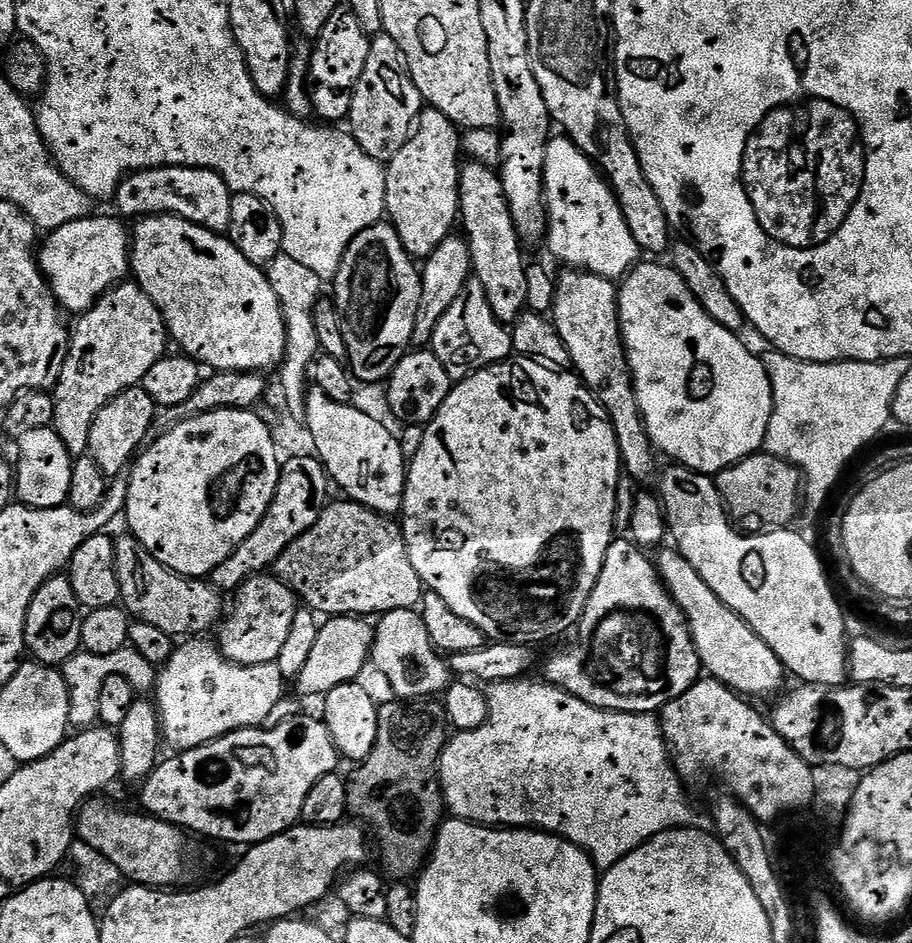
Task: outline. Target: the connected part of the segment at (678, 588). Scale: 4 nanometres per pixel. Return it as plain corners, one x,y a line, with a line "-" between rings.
671,551
662,553
660,560
658,556
660,578
676,605
686,614
703,671
711,679
720,680
733,692
748,698
768,696
776,691
779,693
785,687
786,669
774,650
770,650
770,646
762,642
760,635
739,614
720,601
718,594
714,594
714,590
706,586
698,570
690,566
681,552

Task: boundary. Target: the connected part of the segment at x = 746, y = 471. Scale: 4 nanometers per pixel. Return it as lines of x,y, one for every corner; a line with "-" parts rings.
747,456
745,460
723,468
715,477
715,482
733,521
749,520
752,524
764,524
760,526
780,530
791,525
788,523
802,508
802,473
799,468
777,456

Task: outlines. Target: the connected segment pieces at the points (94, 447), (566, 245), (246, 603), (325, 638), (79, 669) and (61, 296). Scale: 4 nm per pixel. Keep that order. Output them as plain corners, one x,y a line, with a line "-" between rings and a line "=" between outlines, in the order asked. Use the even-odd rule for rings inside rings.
142,386
126,389
110,400
106,406
102,406
102,410
98,410
94,426
90,426
87,455
97,462
106,477
119,477
123,473
120,471
124,467
125,471
133,463
134,457
145,447
149,439
157,411
158,405
150,398
150,394
146,394
=
563,134
553,135
546,146
544,206
548,213
546,245
548,244
549,250
552,251
553,258
561,260
564,266
593,272
596,276
616,282
627,276
641,259
640,247
638,242
634,242
634,234
630,234
630,226
626,226
626,218
615,194
612,193
612,185
594,161
=
257,574
237,588
231,600
226,615
218,625
218,647
221,654
230,663
243,667
276,662
290,634
290,626
294,626
294,616
298,607
296,593
275,574
=
334,616
325,619
320,626
318,642
306,658
306,666
297,674
294,681
295,691
302,695
322,694
327,696
334,686
353,683
356,676
369,663
372,644
375,642
376,629
371,619
362,616
=
125,645
122,650
112,654
94,655
91,652
80,651
62,666
64,685
68,690
68,721
71,727
78,730
93,727
98,721
98,695
102,692
102,685
106,679
119,675
140,694
146,694
155,689
157,682
157,667
147,662
140,652
-
148,691
148,692
146,692
=
99,214
83,216
78,222
66,222
66,226
58,226
58,230
43,237
38,252
40,268
65,313
87,312
109,288
129,275
130,232
119,224
119,219
116,220

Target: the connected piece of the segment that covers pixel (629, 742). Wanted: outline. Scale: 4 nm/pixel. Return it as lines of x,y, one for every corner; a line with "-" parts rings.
532,678
499,681
499,700
489,699
486,722
482,726
478,726
478,730
456,732
444,745
444,753
440,756
438,771
444,802
447,811
453,817
485,826
515,826
552,832
555,836
563,836
570,843
584,849
591,856
592,863
600,870
614,866
619,860
626,858
626,854
638,850
638,846
642,846
647,840
658,834
667,832
670,828
687,828
692,825
701,830
712,828
711,815
704,814
696,820
696,812
692,809
692,800
688,797
687,790
684,789
687,788
685,781
681,780
680,775
676,772
676,767
672,765
672,759
668,756
668,747
664,744
660,721
655,715
646,712
611,712
605,708
595,708
543,679
528,679

